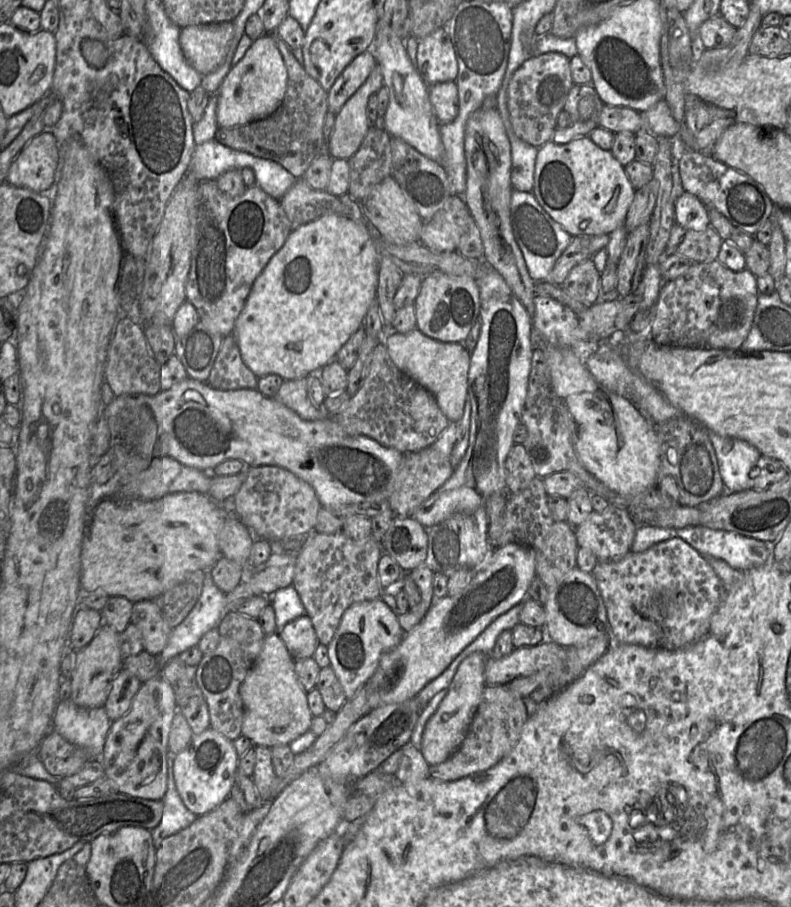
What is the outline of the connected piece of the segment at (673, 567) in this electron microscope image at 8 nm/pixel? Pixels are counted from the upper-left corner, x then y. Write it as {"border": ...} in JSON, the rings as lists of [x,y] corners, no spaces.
{"border":[[[677,535],[643,552],[630,551],[619,559],[597,561],[591,573],[607,609],[613,643],[663,649],[680,649],[694,644],[708,634],[712,617],[725,595],[725,587],[708,559]]]}

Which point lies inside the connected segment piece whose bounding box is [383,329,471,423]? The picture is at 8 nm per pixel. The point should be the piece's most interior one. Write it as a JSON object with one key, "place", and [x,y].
{"place":[442,368]}

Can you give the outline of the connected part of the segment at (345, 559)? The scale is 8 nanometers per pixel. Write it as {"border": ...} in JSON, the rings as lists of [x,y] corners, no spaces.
{"border":[[[312,531],[305,536],[304,544],[297,553],[297,562],[292,585],[296,589],[306,614],[312,621],[319,644],[327,646],[332,640],[344,612],[353,604],[381,597],[382,587],[378,575],[378,563],[384,553],[380,543],[372,536],[352,540],[342,531],[323,534]]]}

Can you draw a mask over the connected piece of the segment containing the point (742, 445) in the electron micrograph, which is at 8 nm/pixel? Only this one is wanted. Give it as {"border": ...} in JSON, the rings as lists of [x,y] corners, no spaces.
{"border":[[[707,430],[716,452],[719,472],[728,492],[739,492],[751,488],[751,473],[762,457],[760,451],[750,443],[723,437]]]}

